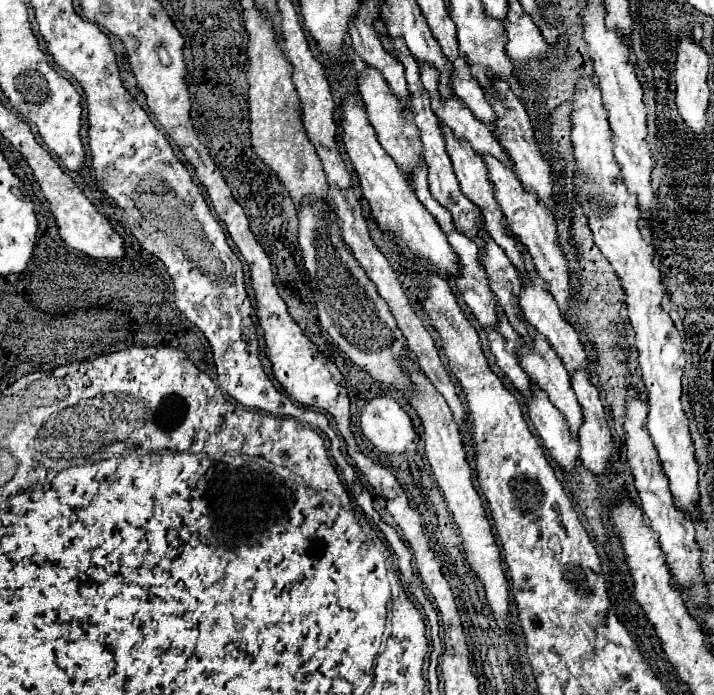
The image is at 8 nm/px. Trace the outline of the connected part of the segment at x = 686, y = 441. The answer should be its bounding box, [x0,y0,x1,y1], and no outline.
[570,78,698,520]

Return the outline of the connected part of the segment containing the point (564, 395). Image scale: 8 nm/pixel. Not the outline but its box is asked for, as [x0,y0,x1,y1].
[516,324,582,436]

